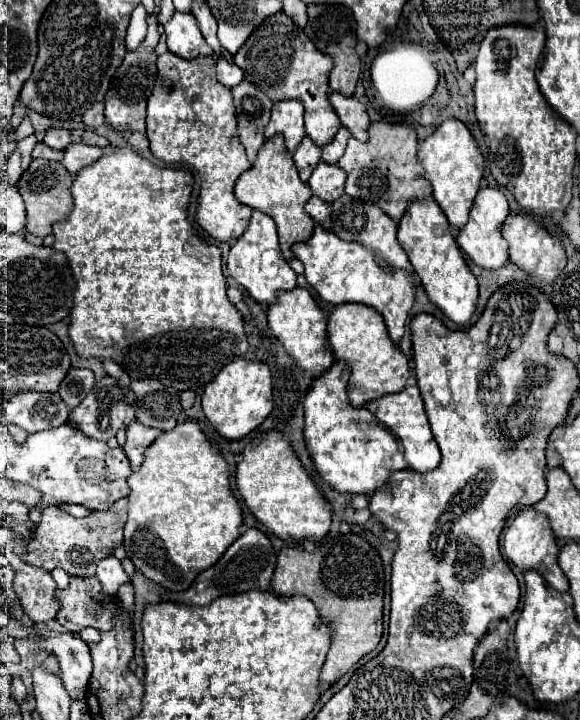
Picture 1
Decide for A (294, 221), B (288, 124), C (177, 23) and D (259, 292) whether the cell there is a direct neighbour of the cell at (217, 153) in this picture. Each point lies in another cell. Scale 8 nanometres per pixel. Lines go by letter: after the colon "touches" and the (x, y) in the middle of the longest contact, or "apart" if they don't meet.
A: touches (234, 186)
B: apart
C: touches (188, 58)
D: touches (245, 228)

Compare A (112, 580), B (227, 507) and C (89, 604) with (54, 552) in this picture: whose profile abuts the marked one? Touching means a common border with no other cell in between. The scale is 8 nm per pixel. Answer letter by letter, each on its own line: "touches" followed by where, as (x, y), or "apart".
A: touches (99, 561)
B: touches (125, 521)
C: touches (82, 576)

